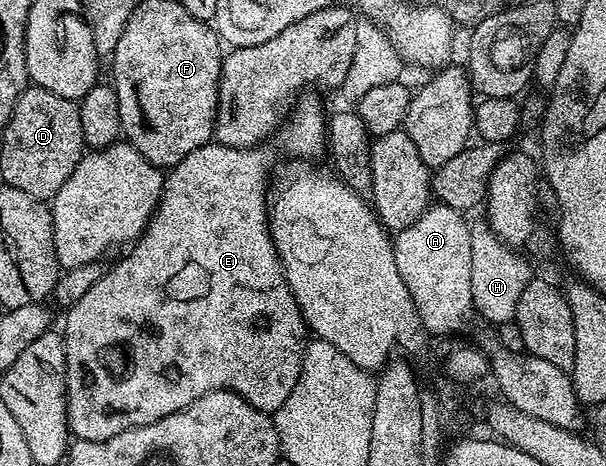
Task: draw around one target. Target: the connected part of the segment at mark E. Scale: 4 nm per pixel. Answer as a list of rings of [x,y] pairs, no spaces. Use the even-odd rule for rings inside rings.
[[[209,141],[205,147],[194,149],[194,153],[190,153],[190,157],[182,157],[182,161],[178,161],[176,167],[171,168],[167,172],[164,180],[164,191],[160,194],[160,204],[156,206],[156,212],[152,215],[152,220],[148,222],[148,227],[144,230],[144,234],[131,244],[129,255],[124,255],[115,264],[109,266],[108,271],[102,277],[102,281],[96,282],[86,294],[83,295],[82,301],[78,301],[74,306],[67,308],[64,319],[64,327],[62,326],[62,334],[64,336],[64,348],[66,349],[66,385],[68,386],[68,429],[76,439],[89,439],[90,441],[106,441],[110,437],[118,437],[118,433],[129,431],[135,427],[142,425],[150,425],[154,421],[162,421],[162,417],[170,417],[170,413],[178,413],[178,409],[186,409],[186,405],[194,405],[194,401],[198,397],[202,397],[206,393],[214,393],[215,391],[233,391],[238,393],[250,405],[254,405],[254,409],[259,411],[275,412],[284,401],[288,398],[294,385],[298,382],[300,370],[302,369],[303,355],[306,340],[309,338],[310,332],[308,326],[304,323],[304,318],[300,312],[300,306],[294,301],[290,285],[284,276],[284,267],[280,263],[280,258],[276,252],[276,246],[272,240],[272,230],[268,228],[268,212],[270,210],[270,183],[268,187],[268,155],[263,151],[264,147],[255,145],[253,147],[227,147],[215,141]]]

